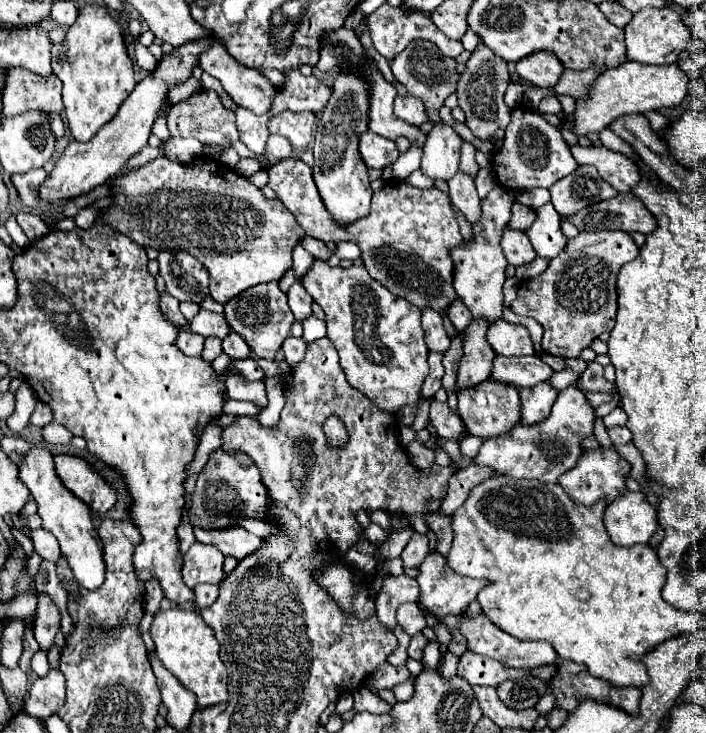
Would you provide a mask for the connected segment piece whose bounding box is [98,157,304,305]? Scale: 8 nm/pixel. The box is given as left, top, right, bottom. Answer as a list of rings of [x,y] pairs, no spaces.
[[[166,157],[148,161],[138,169],[130,169],[126,175],[114,179],[110,199],[112,207],[100,209],[100,221],[116,229],[116,233],[128,235],[144,249],[178,249],[196,257],[208,269],[210,297],[220,305],[226,305],[232,297],[252,285],[280,281],[282,275],[292,267],[292,247],[304,235],[294,215],[278,197],[266,199],[264,193],[246,177],[212,161],[210,157],[196,157],[188,163],[178,163]]]

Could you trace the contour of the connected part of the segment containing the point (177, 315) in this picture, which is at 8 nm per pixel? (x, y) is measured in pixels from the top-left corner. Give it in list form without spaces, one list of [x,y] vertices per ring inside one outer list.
[[[168,293],[166,295],[162,295],[162,299],[160,299],[160,307],[162,307],[162,313],[164,313],[164,317],[170,321],[170,323],[174,323],[174,325],[178,325],[180,329],[188,329],[188,321],[182,317],[182,313],[180,313],[180,309],[178,309],[178,301],[176,299],[172,299]]]

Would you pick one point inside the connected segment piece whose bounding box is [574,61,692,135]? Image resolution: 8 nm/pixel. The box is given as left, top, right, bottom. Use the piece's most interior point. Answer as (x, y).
(632, 87)

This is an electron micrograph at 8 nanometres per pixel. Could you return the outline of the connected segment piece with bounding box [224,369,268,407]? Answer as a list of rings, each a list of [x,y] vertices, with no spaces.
[[[228,369],[226,373],[226,389],[230,399],[238,399],[238,401],[254,401],[260,407],[266,407],[266,391],[264,391],[264,383],[252,383],[248,379],[244,379],[242,375],[234,373],[232,369]]]

